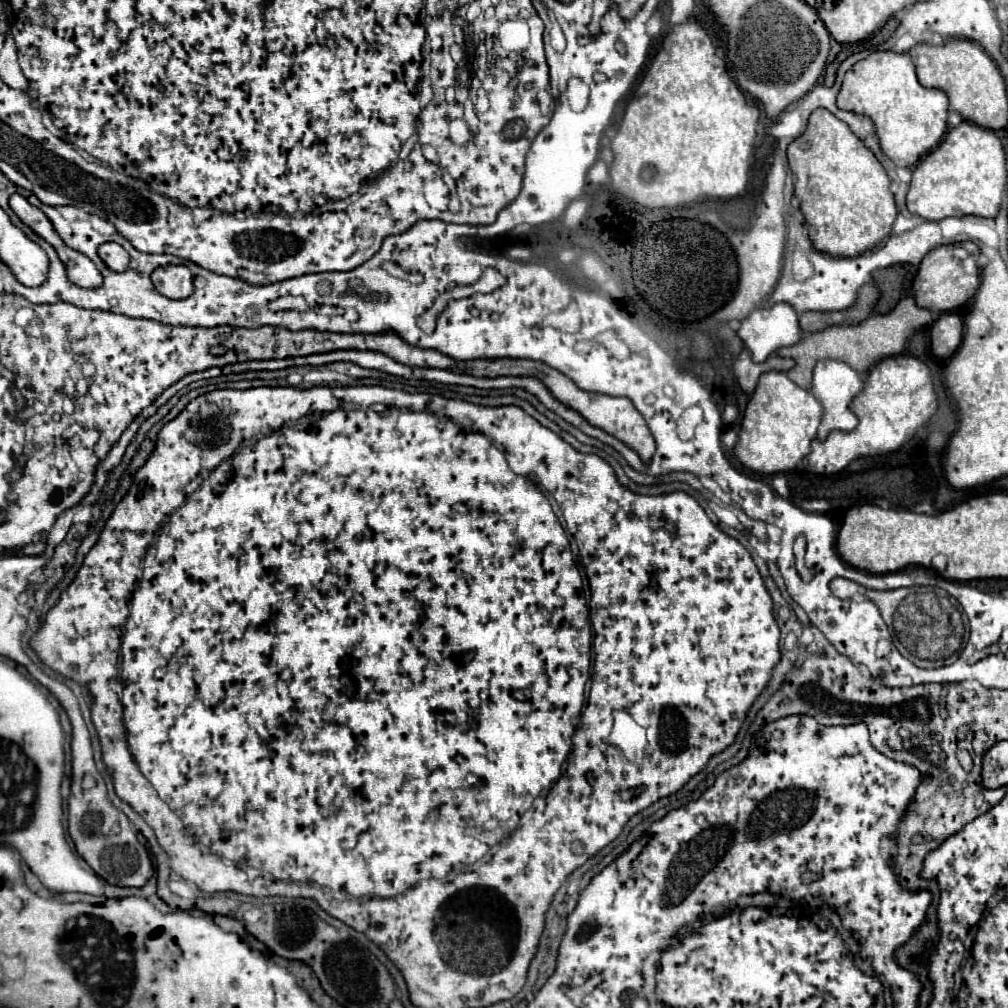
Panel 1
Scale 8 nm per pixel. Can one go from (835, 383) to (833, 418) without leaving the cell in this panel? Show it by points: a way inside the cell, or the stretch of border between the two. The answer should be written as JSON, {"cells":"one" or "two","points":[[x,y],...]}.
{"cells":"one","points":[[837,401]]}

